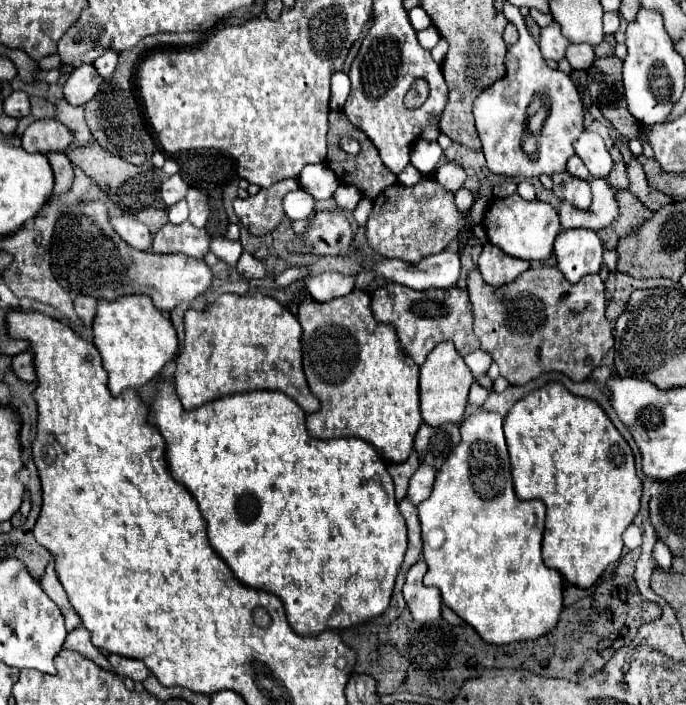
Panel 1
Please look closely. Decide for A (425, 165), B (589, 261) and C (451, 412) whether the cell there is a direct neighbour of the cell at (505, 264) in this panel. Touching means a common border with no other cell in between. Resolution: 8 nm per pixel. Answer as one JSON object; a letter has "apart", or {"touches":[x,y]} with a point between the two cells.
{"A":"apart","B":"apart","C":"apart"}

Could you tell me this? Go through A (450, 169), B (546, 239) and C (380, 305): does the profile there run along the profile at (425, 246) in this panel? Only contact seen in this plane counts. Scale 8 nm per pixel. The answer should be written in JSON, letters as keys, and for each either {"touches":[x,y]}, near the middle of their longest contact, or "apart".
{"A":{"touches":[442,185]},"B":{"touches":[485,211]},"C":"apart"}

